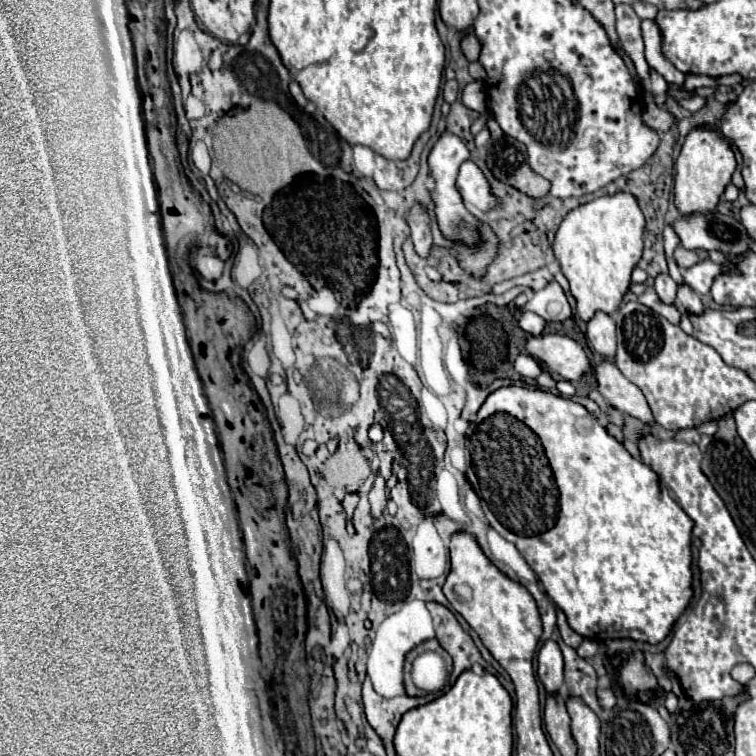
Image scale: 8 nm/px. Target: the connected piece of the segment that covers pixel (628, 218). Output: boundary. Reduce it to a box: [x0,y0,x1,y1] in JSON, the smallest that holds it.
[553,192,645,320]

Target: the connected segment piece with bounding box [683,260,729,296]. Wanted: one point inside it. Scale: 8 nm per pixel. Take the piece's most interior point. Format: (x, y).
(699, 277)

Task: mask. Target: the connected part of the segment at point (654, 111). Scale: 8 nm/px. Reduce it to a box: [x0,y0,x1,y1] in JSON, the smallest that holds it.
[643,104,675,132]

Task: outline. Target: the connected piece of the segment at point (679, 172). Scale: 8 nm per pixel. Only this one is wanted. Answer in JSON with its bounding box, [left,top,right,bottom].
[675,128,735,214]

